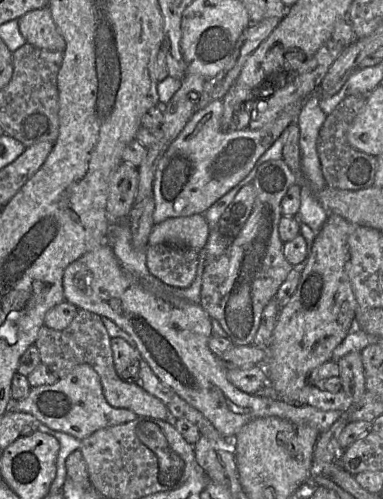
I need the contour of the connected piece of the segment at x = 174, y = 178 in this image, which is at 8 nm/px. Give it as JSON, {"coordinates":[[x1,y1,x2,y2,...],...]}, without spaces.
{"coordinates":[[214,100,195,111,158,163,152,188,154,224,169,218,203,214,250,173,258,159,292,122,297,123,302,104,303,101,287,106,272,123,263,128,231,132,221,129,222,100]]}

